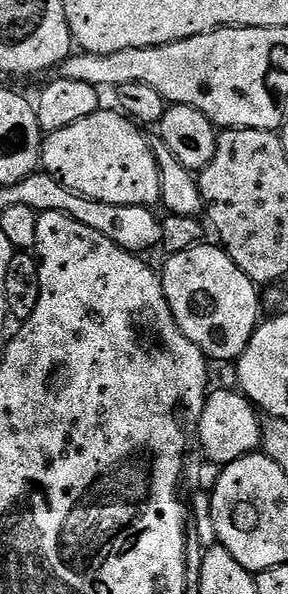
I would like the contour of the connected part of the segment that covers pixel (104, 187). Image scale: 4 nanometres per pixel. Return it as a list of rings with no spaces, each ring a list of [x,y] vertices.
[[[103,107],[70,127],[46,134],[41,154],[42,172],[57,179],[61,187],[101,203],[158,206],[161,179],[150,140],[143,138],[144,130],[130,117],[114,112]]]

